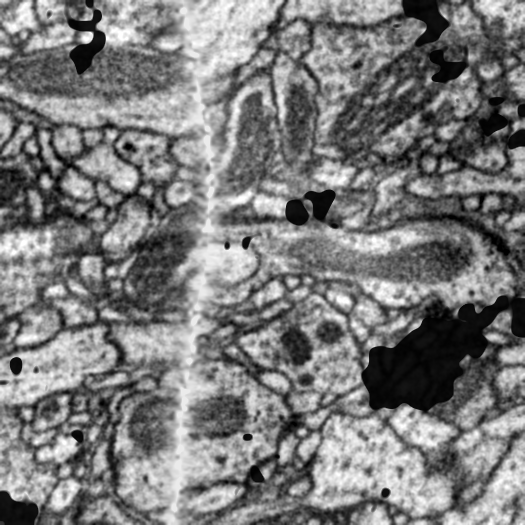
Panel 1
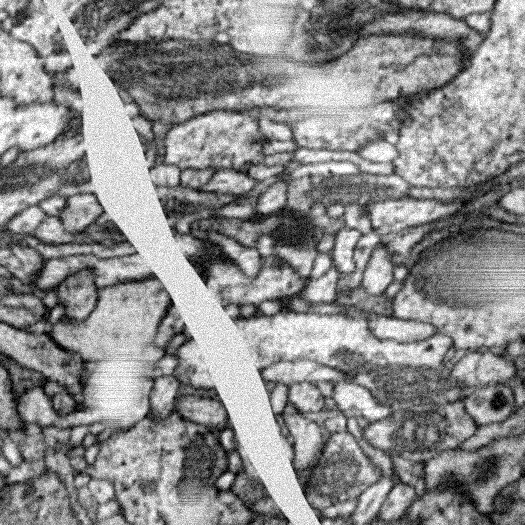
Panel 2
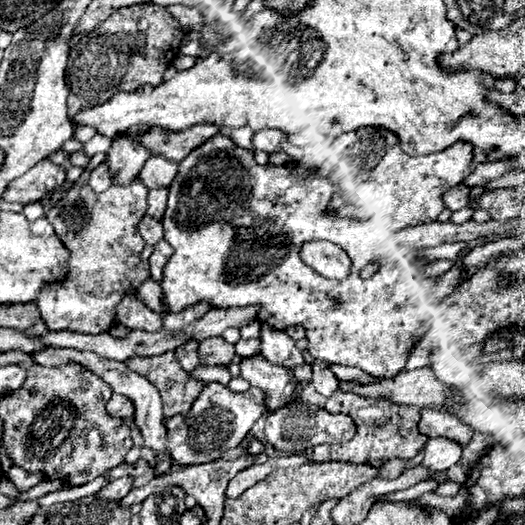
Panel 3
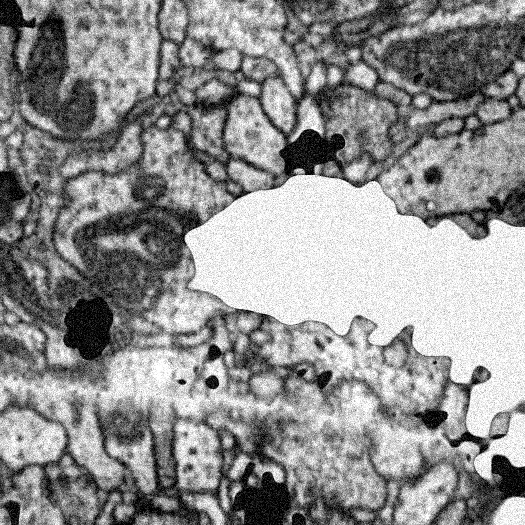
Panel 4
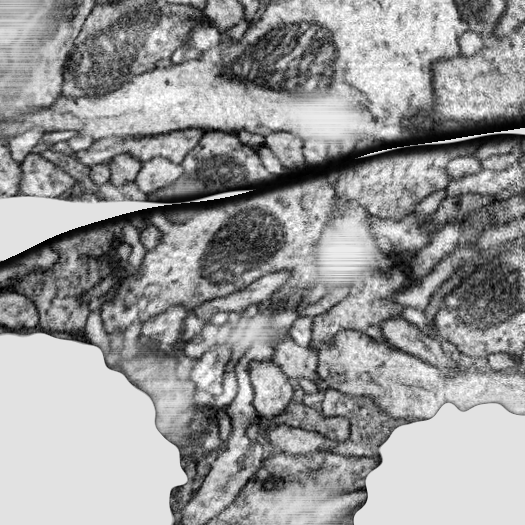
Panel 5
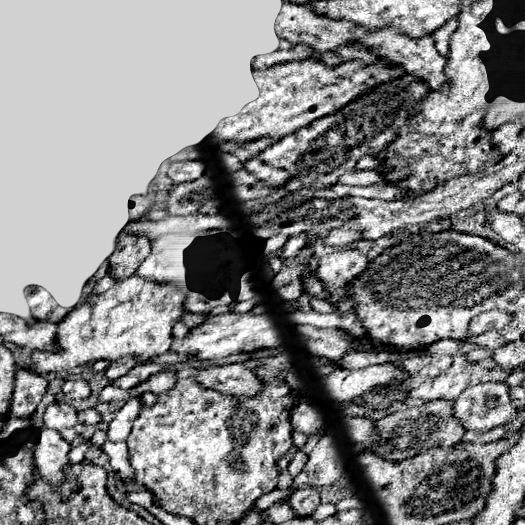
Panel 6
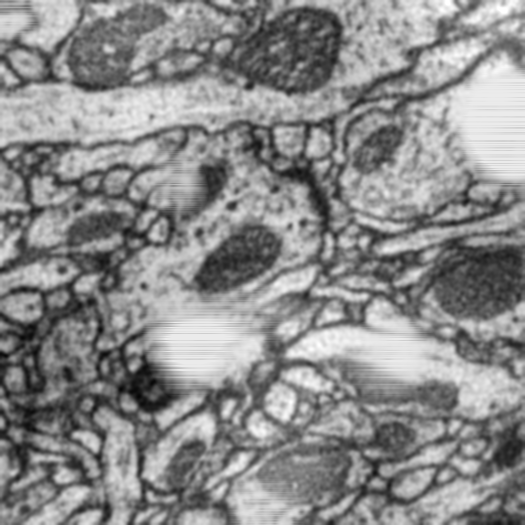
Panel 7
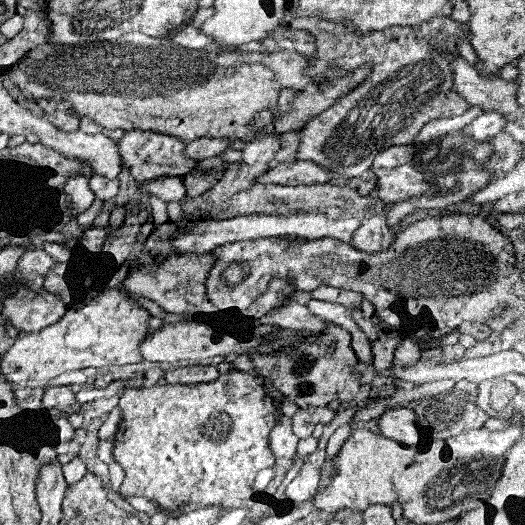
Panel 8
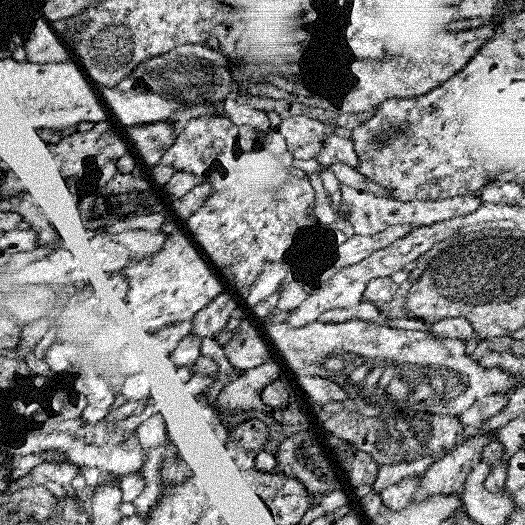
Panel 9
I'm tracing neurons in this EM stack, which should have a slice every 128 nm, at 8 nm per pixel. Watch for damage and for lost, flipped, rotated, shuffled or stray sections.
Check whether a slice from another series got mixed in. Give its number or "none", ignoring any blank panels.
4

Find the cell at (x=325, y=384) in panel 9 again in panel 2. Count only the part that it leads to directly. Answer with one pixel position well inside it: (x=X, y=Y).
(x=350, y=397)

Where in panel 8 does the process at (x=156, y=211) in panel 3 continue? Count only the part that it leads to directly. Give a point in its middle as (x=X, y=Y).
(x=197, y=183)

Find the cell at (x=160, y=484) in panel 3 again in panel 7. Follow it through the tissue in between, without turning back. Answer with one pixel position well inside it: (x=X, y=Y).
(x=94, y=516)

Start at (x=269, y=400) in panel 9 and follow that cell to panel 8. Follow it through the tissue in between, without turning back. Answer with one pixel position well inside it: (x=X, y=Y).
(x=184, y=376)

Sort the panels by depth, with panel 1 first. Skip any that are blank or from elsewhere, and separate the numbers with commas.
1, 8, 6, 2, 9, 7, 5, 3

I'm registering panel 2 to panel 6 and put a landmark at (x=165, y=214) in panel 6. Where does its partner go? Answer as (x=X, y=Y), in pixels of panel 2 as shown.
(x=113, y=238)

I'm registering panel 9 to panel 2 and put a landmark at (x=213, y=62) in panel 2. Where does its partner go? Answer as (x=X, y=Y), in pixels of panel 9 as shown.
(x=205, y=65)

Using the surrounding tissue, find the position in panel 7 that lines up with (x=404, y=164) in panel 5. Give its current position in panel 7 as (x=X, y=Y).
(x=412, y=186)

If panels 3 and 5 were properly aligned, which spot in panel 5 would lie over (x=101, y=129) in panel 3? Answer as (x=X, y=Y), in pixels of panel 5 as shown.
(x=100, y=123)

